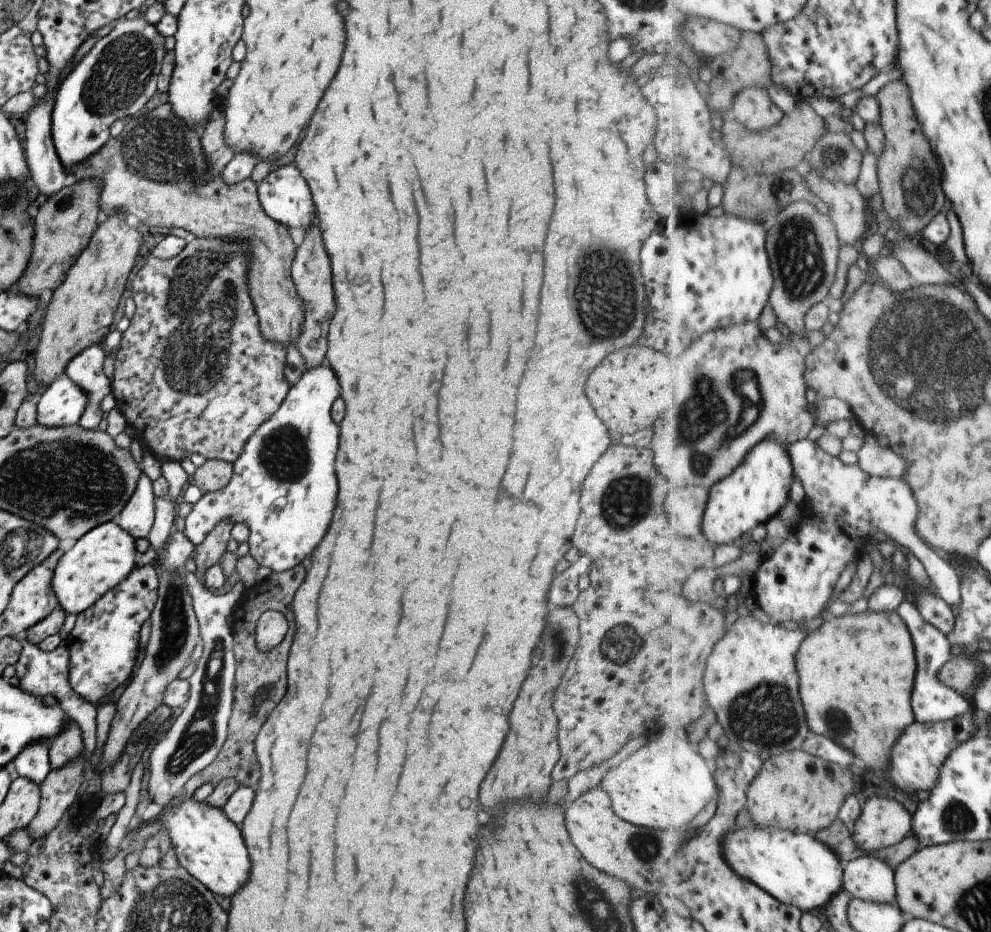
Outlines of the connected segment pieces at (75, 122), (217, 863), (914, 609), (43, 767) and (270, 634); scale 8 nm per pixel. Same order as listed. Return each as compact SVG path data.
M134 15L121 17L110 33L100 38L92 50L78 62L58 86L54 106L52 106L52 140L58 154L58 159L66 169L74 164L87 160L88 156L96 154L111 138L110 127L118 118L134 116L138 110L154 96L157 90L157 80L161 73L165 38L158 32L156 25L138 19Z
M180 796L163 807L159 815L151 820L136 820L154 827L149 845L156 845L157 832L161 827L167 828L171 846L174 846L179 865L183 866L196 880L199 880L210 892L230 898L246 882L250 872L250 856L244 846L242 834L222 809L217 809L203 802L193 802L191 797L180 801Z
M906 600L900 605L898 611L911 628L917 648L919 671L913 696L917 720L921 723L946 722L972 712L975 708L973 699L967 698L966 694L948 686L939 677L939 672L955 657L952 653L954 645L950 637L924 618L918 604Z
M38 740L28 744L28 748L22 748L20 756L16 756L14 766L22 778L28 778L36 782L38 786L44 782L44 778L51 772L49 762L49 749L51 742Z
M278 611L262 613L255 628L255 643L262 651L271 651L276 648L286 636L286 618Z

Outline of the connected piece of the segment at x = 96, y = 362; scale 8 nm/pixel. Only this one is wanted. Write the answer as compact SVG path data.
M103 344L91 345L66 366L66 376L73 384L78 384L88 396L88 408L84 408L79 425L86 430L100 430L103 412L100 402L111 393L111 379L104 374L104 360L107 349Z

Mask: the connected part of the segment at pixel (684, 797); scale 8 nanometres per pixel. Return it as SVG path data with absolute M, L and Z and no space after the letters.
M658 733L604 774L598 787L608 793L616 815L642 828L688 831L684 826L718 796L717 778L690 738L688 733Z

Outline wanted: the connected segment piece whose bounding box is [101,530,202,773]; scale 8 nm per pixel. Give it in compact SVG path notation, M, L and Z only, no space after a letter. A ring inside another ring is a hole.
M174 530L165 542L162 554L154 563L159 574L159 587L157 601L150 617L150 638L144 651L144 660L117 701L116 714L110 724L101 755L101 773L114 766L114 762L118 762L120 753L134 729L163 702L168 684L190 664L189 658L194 648L200 647L202 637L199 633L199 622L184 578L189 573L184 563L194 549L195 544L182 531Z

